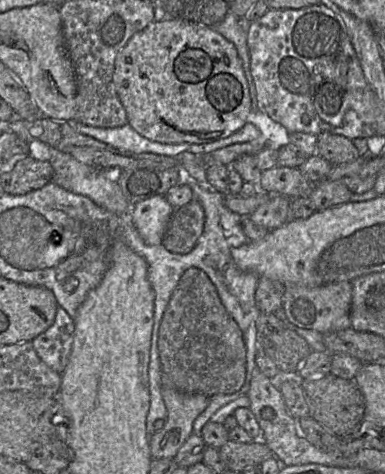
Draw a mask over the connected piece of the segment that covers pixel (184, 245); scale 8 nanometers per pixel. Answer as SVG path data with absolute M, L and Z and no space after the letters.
M194 198L188 204L175 208L168 222L161 245L176 254L187 254L196 246L204 230L205 212L200 202Z

